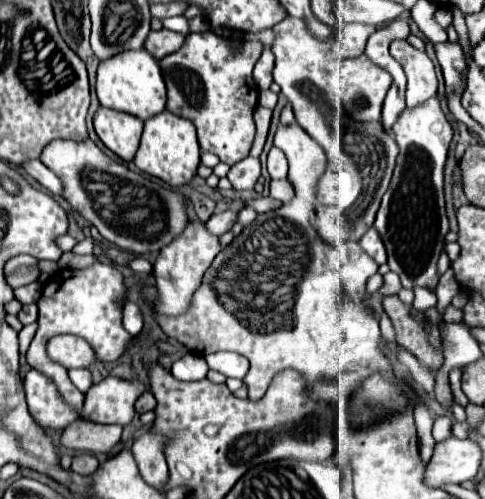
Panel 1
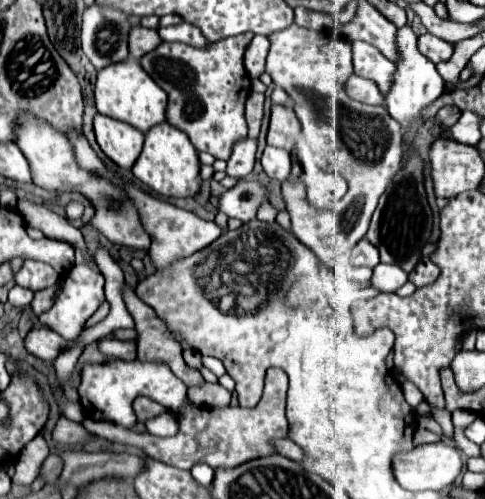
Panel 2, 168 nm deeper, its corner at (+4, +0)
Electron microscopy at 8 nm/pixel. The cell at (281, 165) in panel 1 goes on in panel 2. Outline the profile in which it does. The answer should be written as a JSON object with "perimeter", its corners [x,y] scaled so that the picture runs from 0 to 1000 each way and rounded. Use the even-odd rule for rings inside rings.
{"perimeter":[[[548,293],[544,309],[540,309],[540,337],[557,357],[569,361],[590,361],[598,349],[598,309],[581,297],[565,297],[565,293]]]}

